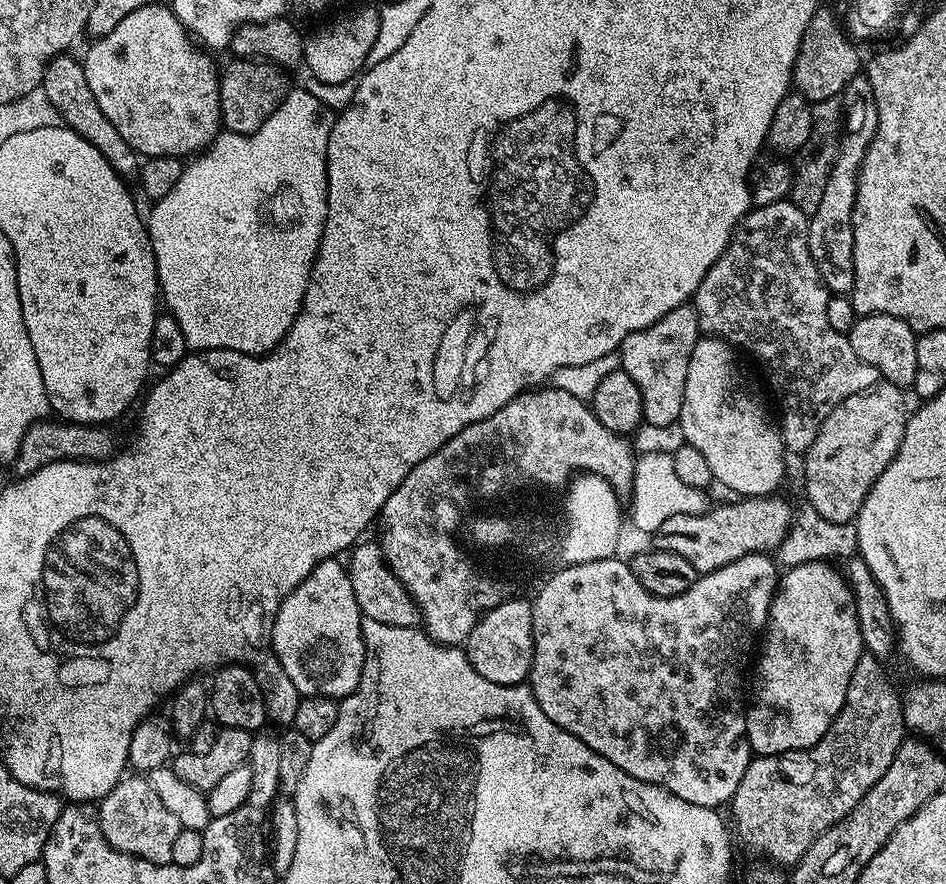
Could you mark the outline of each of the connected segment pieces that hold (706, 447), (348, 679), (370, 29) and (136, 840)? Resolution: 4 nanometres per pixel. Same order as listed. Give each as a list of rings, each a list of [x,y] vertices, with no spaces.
[[[711,334],[705,335],[694,346],[694,354],[690,354],[686,390],[678,423],[686,434],[687,444],[697,448],[702,453],[702,458],[706,458],[706,466],[710,466],[712,479],[717,485],[725,484],[730,491],[737,492],[735,495],[740,498],[771,496],[784,480],[784,439],[780,437],[779,427],[773,421],[772,424],[768,421],[763,406],[748,393],[743,378],[736,373],[735,354],[737,355],[733,345]]]
[[[336,558],[323,560],[318,566],[314,566],[312,573],[285,598],[272,627],[272,650],[282,662],[282,670],[290,674],[290,682],[294,682],[301,697],[343,698],[356,689],[364,665],[361,619],[360,607],[354,598],[354,586],[348,577],[348,569]]]
[[[375,7],[360,8],[357,12],[318,29],[313,36],[309,35],[304,41],[303,67],[308,68],[307,75],[320,84],[337,84],[353,79],[368,64],[374,38],[378,38],[379,25],[380,13]]]
[[[128,774],[118,781],[114,790],[99,801],[98,819],[106,842],[120,852],[155,864],[172,863],[170,853],[174,851],[174,837],[180,832],[181,824],[166,810],[151,781],[143,775]]]

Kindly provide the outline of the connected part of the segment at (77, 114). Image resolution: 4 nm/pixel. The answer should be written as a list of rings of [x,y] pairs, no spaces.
[[[61,54],[48,62],[47,67],[44,68],[42,89],[46,92],[50,103],[62,116],[65,125],[86,138],[95,149],[98,149],[119,176],[123,172],[138,174],[140,165],[138,154],[111,125],[106,114],[99,109],[98,102],[95,101],[94,94],[90,91],[83,63],[79,59],[74,60],[71,56],[70,54]]]

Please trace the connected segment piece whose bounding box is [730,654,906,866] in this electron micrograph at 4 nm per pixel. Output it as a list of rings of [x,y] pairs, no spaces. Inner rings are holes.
[[[871,654],[860,656],[858,666],[854,666],[854,674],[850,678],[850,686],[842,710],[837,714],[836,721],[829,726],[828,733],[813,748],[803,748],[797,752],[783,752],[777,756],[756,756],[748,763],[746,774],[742,774],[742,782],[738,782],[738,790],[732,795],[730,801],[730,809],[732,808],[730,824],[734,829],[735,839],[737,836],[750,851],[760,852],[756,854],[767,858],[777,866],[794,866],[800,861],[802,854],[806,854],[806,850],[810,850],[814,838],[818,838],[826,830],[830,830],[830,826],[834,826],[839,820],[846,818],[846,814],[850,814],[850,810],[854,810],[854,806],[858,806],[858,802],[862,802],[862,798],[868,793],[870,786],[874,786],[874,782],[878,782],[878,778],[882,778],[882,774],[886,774],[886,766],[890,766],[890,762],[894,762],[894,754],[905,738],[906,729],[904,727],[904,710],[901,697],[898,692],[896,696],[891,682],[888,681],[888,676],[884,673],[884,668],[879,662]]]

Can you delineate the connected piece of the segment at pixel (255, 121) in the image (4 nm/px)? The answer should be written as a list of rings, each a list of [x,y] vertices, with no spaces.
[[[229,59],[220,77],[220,123],[227,131],[248,136],[256,132],[288,97],[290,83],[283,71],[262,60]]]

